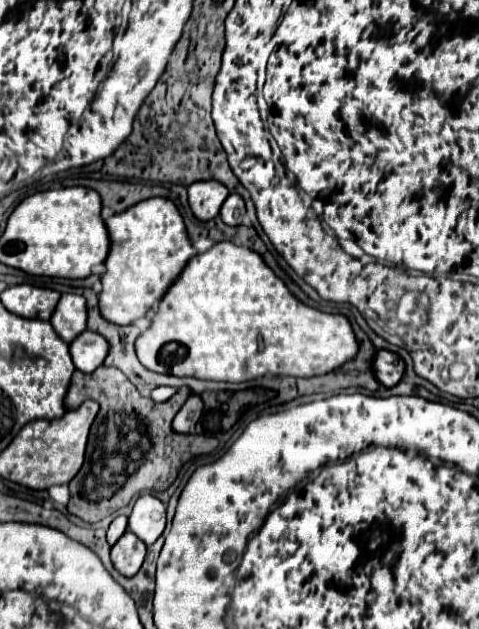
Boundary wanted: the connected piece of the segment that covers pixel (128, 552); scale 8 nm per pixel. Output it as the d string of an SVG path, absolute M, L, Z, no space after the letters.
M127 530L121 540L111 548L111 560L113 566L123 574L123 576L135 576L143 564L145 558L145 544L131 532Z

